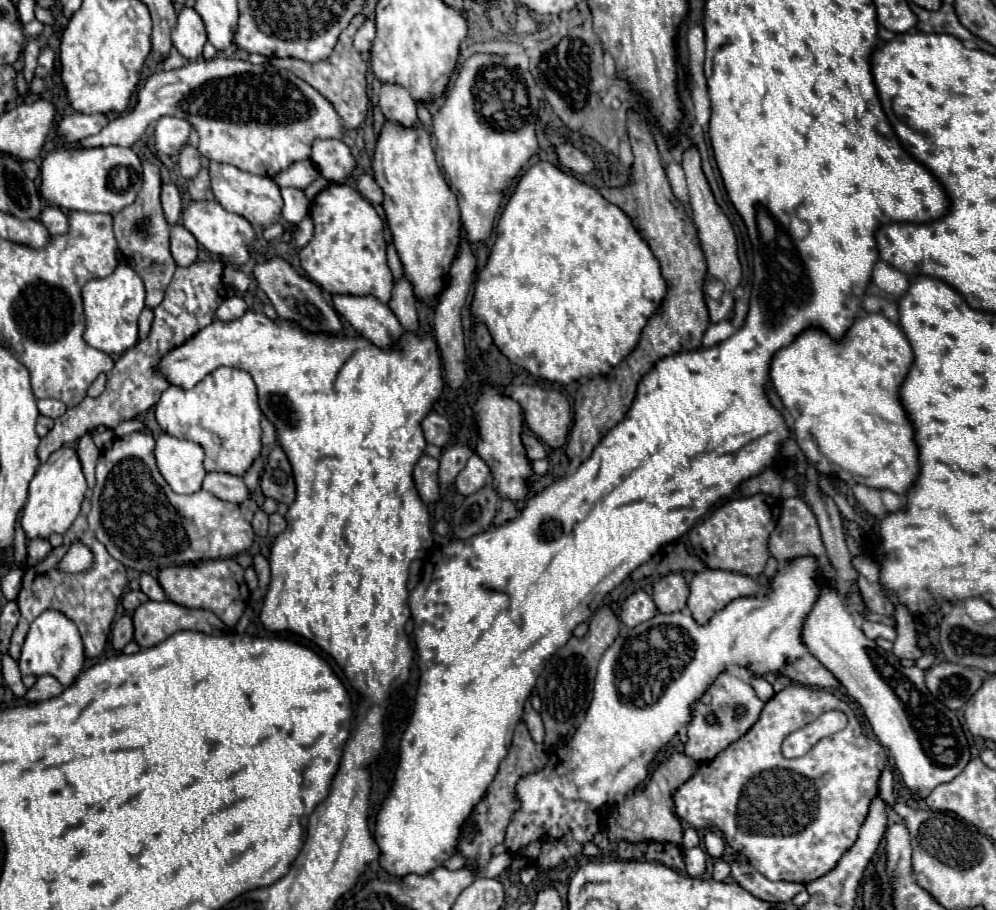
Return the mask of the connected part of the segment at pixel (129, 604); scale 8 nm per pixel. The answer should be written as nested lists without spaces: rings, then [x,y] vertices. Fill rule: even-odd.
[[[126,592],[124,594],[124,598],[122,598],[122,606],[124,606],[124,610],[126,610],[126,614],[132,614],[142,602],[146,602],[148,598],[146,598],[146,594],[142,594],[142,592]]]

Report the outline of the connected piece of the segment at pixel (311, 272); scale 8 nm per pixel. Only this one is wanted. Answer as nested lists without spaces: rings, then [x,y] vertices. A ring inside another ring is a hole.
[[[330,184],[314,198],[310,210],[314,218],[314,238],[300,250],[300,264],[310,280],[332,296],[374,296],[382,304],[388,304],[394,280],[386,264],[384,222],[370,202],[348,184]]]

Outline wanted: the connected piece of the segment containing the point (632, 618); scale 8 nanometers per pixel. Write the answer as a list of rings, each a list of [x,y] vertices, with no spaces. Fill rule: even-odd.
[[[638,590],[638,592],[634,592],[630,598],[626,598],[626,602],[622,604],[620,620],[622,620],[628,628],[634,628],[634,626],[638,626],[638,624],[642,624],[642,622],[654,618],[656,612],[658,612],[658,610],[656,610],[652,598],[650,598],[646,592]]]

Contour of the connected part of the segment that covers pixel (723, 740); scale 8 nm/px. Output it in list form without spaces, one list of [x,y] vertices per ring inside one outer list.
[[[722,672],[710,686],[710,690],[694,706],[692,722],[688,724],[686,756],[698,762],[708,762],[716,758],[722,750],[726,750],[732,742],[740,740],[758,722],[762,708],[764,702],[756,696],[752,686],[728,672]]]

